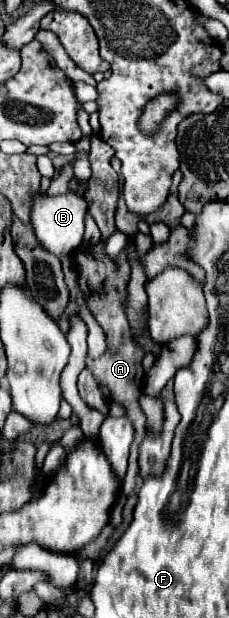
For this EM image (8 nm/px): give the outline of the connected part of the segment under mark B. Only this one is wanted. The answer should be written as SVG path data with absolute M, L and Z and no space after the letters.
M66 193L58 197L38 197L32 209L32 227L42 247L54 253L56 257L78 249L84 235L86 209L88 209L88 203L84 201L84 197L78 197L74 193Z

